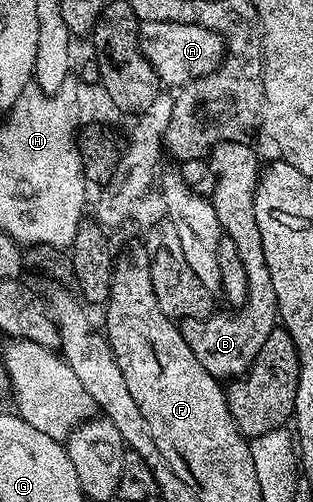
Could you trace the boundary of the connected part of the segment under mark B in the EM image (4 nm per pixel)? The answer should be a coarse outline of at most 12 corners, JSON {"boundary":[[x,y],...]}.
{"boundary":[[217,142],[210,201],[238,248],[248,299],[232,314],[179,323],[198,364],[248,373],[277,329],[270,268],[254,220],[262,162]]}

